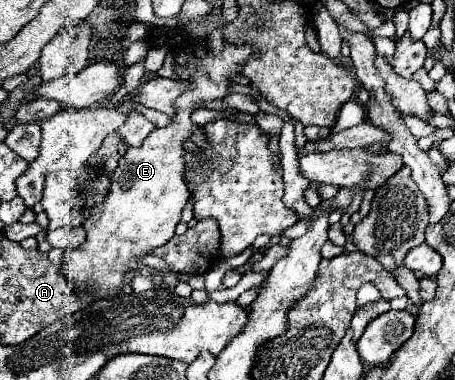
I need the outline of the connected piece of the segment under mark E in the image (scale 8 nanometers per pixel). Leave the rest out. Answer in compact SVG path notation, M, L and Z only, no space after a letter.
M225 45L221 55L207 51L201 57L195 57L193 65L197 73L191 77L195 89L183 93L175 101L177 115L173 117L171 125L151 131L141 147L129 147L125 157L119 159L119 167L111 177L111 187L105 201L95 205L83 223L87 233L85 243L73 251L64 251L65 263L61 266L61 273L72 285L97 299L113 299L121 295L125 285L123 281L129 271L135 271L137 275L147 271L139 259L149 255L151 249L165 245L175 235L175 225L181 219L181 209L189 199L189 191L183 179L185 149L181 147L183 141L191 137L191 129L195 127L189 115L193 109L197 109L199 101L223 99L229 93L229 77L241 73L243 61L249 57L251 47L247 45Z

